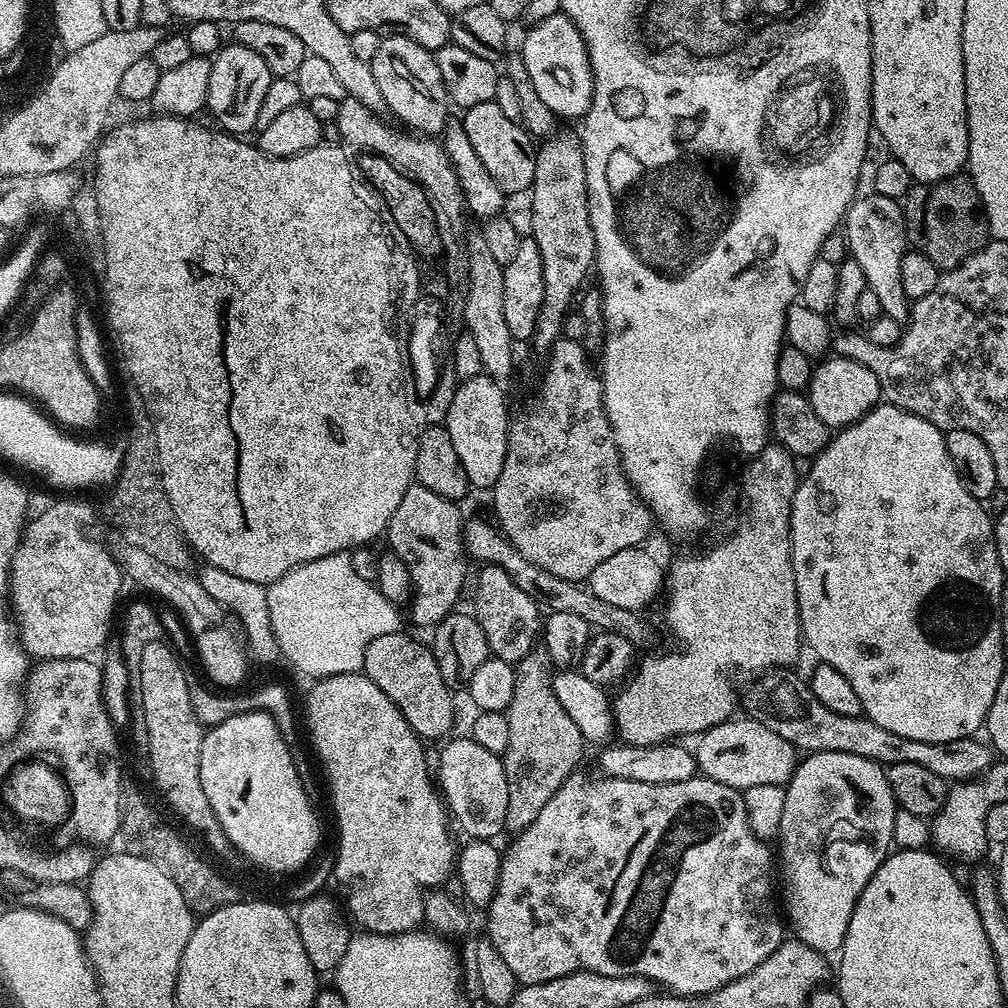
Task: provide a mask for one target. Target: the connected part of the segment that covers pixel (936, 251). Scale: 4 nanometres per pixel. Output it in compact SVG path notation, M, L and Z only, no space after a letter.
M967 175L948 176L929 188L914 186L904 197L902 207L905 225L909 229L920 228L924 235L917 240L915 237L915 247L941 270L956 268L990 239L988 219L984 216L980 195Z

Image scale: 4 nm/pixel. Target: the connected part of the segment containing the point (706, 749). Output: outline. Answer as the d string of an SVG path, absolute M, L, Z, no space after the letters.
M733 718L706 730L695 741L696 767L707 779L737 790L767 784L787 785L798 763L797 749L786 738L774 734L751 718Z

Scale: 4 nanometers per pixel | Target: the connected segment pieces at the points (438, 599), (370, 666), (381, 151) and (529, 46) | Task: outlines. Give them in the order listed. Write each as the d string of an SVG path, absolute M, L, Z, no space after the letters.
M413 482L406 490L406 494L402 494L402 502L398 502L398 510L394 510L394 514L388 523L388 531L386 540L389 540L391 551L395 552L398 558L402 558L402 562L406 562L406 570L410 570L410 578L412 579L412 591L414 593L410 601L410 609L412 608L412 620L420 628L428 628L427 630L435 629L437 624L442 622L442 618L446 618L457 607L456 604L460 600L460 591L464 588L464 579L468 576L468 564L470 565L469 557L464 551L464 525L465 517L460 517L461 505L454 500L442 498L442 494L434 494L434 490L426 490L426 486Z
M403 631L384 634L367 646L363 664L364 674L395 702L421 739L438 738L451 728L454 722L453 693L444 683L429 645L423 645Z
M345 98L340 101L334 122L340 131L341 141L349 149L356 148L355 150L372 152L375 156L386 158L399 172L406 174L406 178L422 186L422 190L430 198L430 206L434 210L434 222L438 222L444 276L452 284L467 285L470 216L464 207L464 195L462 186L458 184L458 174L454 172L454 166L446 154L444 145L439 139L405 130L395 123L387 124L384 119L381 113L372 112L362 102Z
M561 14L554 18L546 18L546 22L531 25L527 31L522 55L526 62L526 70L530 70L530 82L534 82L534 90L541 96L542 102L550 106L557 118L582 118L592 104L594 82L588 45L578 26L574 26L571 16Z

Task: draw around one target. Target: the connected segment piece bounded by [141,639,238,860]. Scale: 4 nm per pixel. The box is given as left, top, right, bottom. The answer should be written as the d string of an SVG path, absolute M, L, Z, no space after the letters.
M163 639L150 641L142 650L141 673L144 675L144 708L148 708L148 728L152 728L152 748L146 760L152 763L152 776L164 800L208 843L220 860L237 859L236 847L226 838L218 814L206 799L200 777L200 747L205 729L197 720L190 700L190 678L178 657Z

